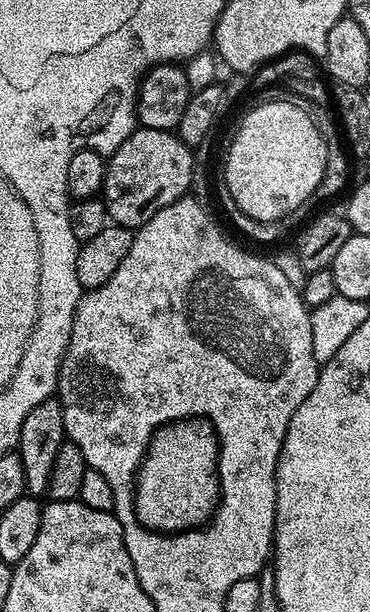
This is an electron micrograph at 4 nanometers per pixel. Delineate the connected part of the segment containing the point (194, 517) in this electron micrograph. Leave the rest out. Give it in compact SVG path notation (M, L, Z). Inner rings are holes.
M189 417L157 428L136 478L135 512L141 525L175 534L201 527L219 504L219 444L205 417Z

